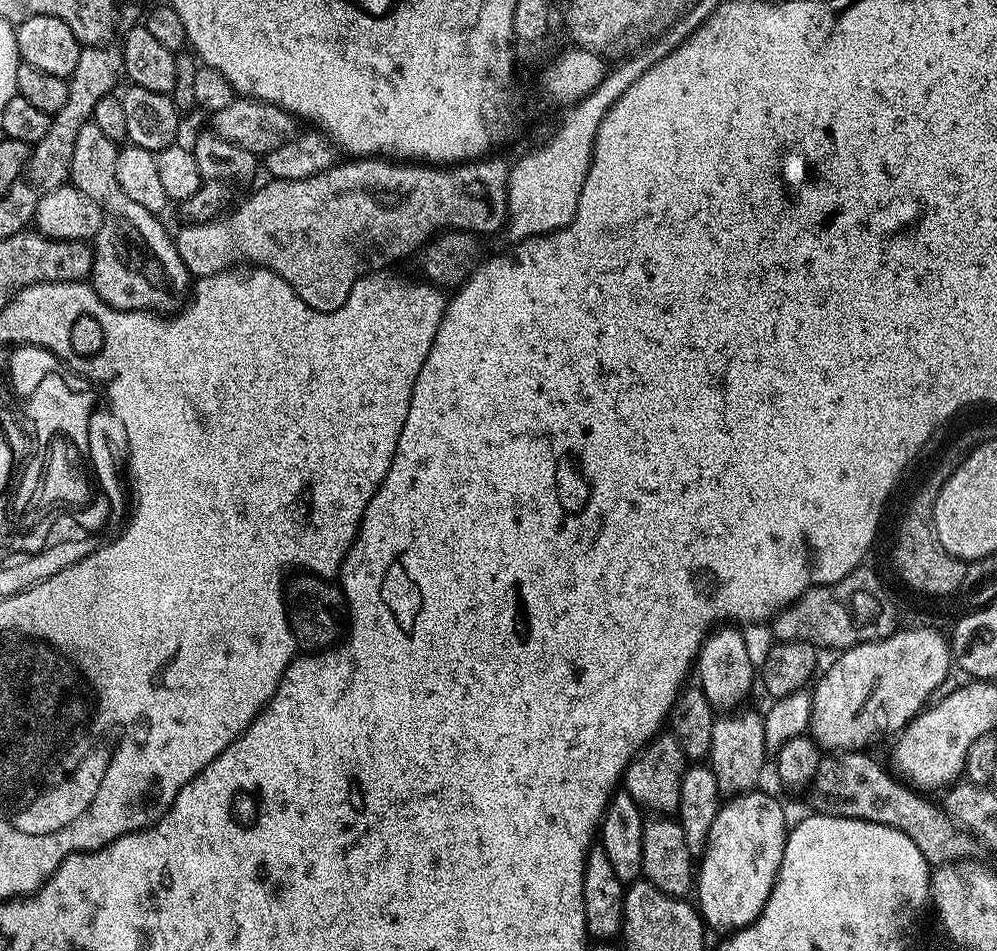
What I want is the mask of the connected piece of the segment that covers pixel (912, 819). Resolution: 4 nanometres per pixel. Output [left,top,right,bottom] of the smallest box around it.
[812,751,974,865]

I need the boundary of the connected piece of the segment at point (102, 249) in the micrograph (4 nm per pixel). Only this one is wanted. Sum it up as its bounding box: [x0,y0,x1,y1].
[71,122,190,312]

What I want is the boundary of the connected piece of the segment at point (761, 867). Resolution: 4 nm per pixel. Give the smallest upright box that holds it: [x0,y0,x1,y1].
[694,790,790,934]

